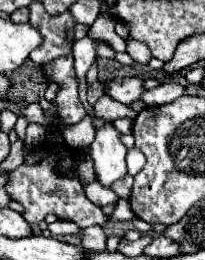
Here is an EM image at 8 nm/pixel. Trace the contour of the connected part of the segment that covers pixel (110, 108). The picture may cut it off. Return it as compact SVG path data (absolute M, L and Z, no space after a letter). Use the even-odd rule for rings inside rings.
M102 96L102 98L94 104L94 114L96 114L98 118L102 118L102 120L111 122L118 118L135 119L137 116L137 113L129 106L112 100L110 96Z

